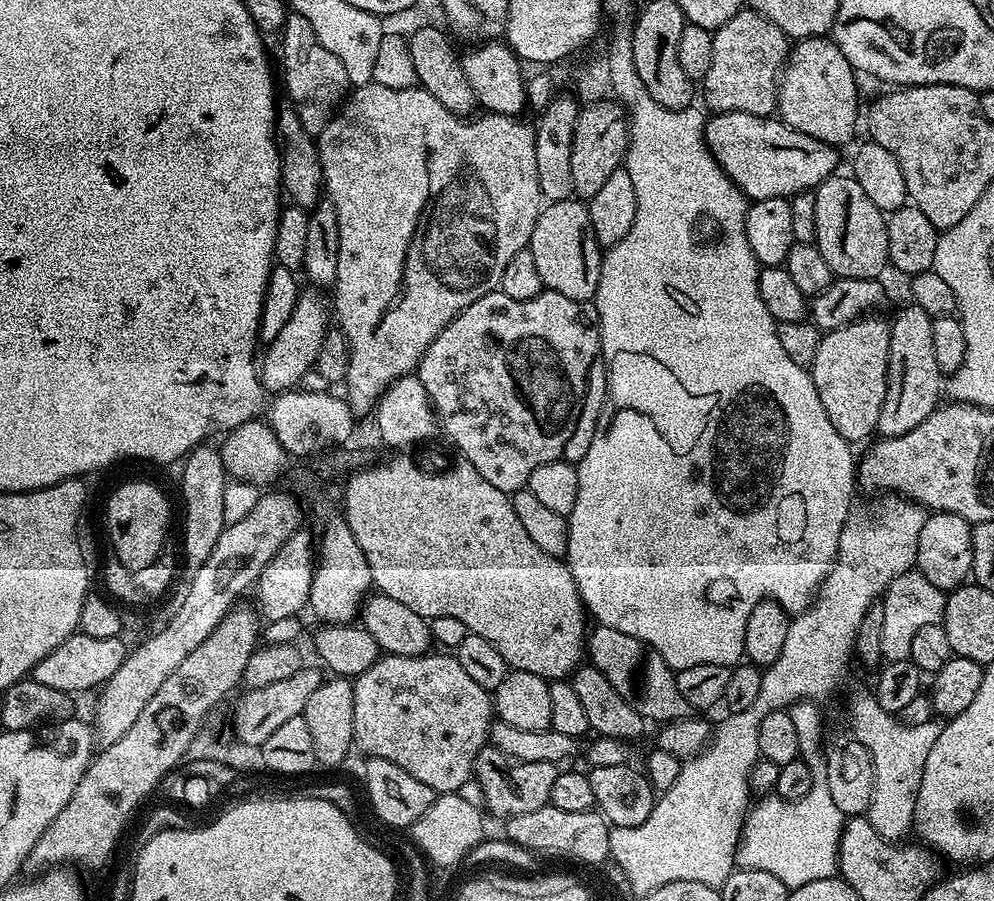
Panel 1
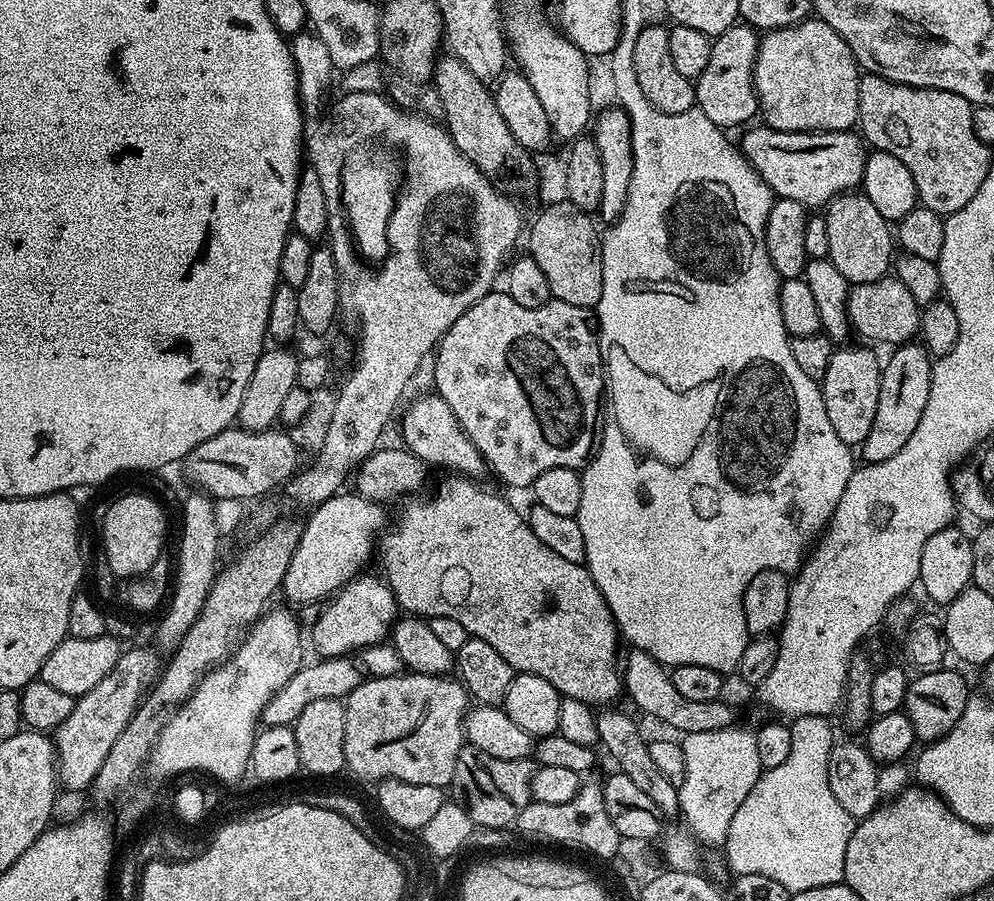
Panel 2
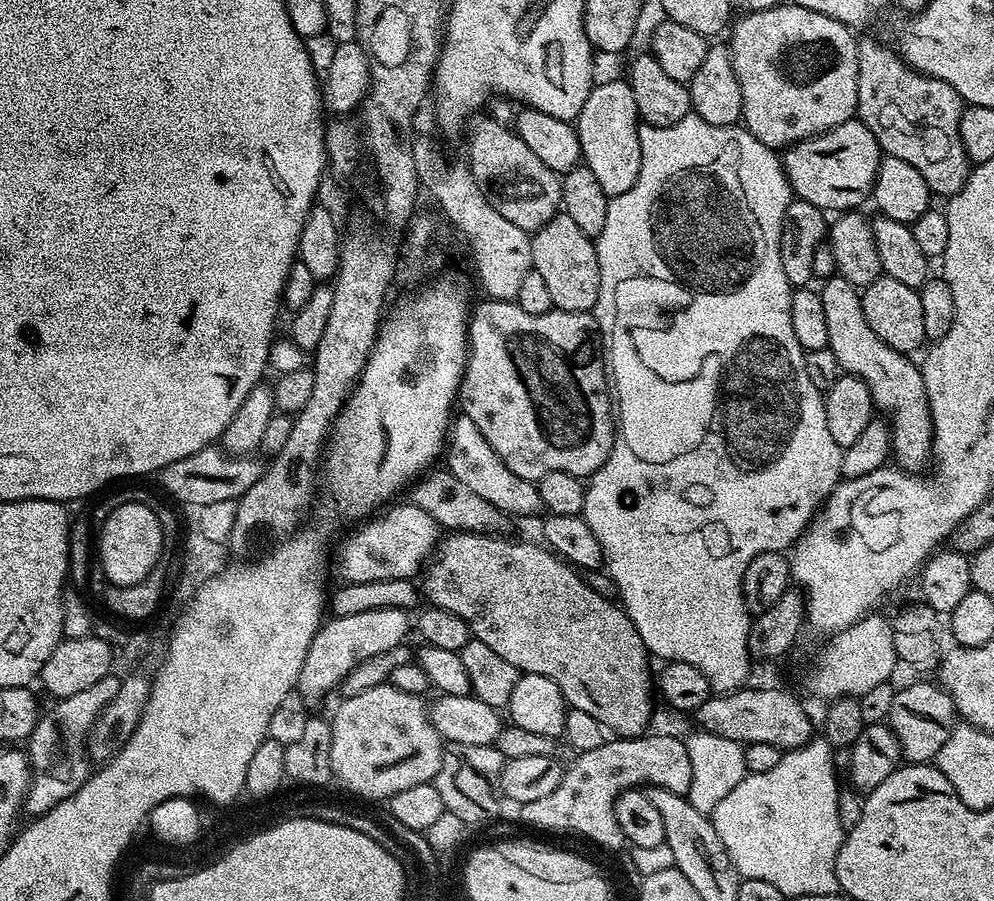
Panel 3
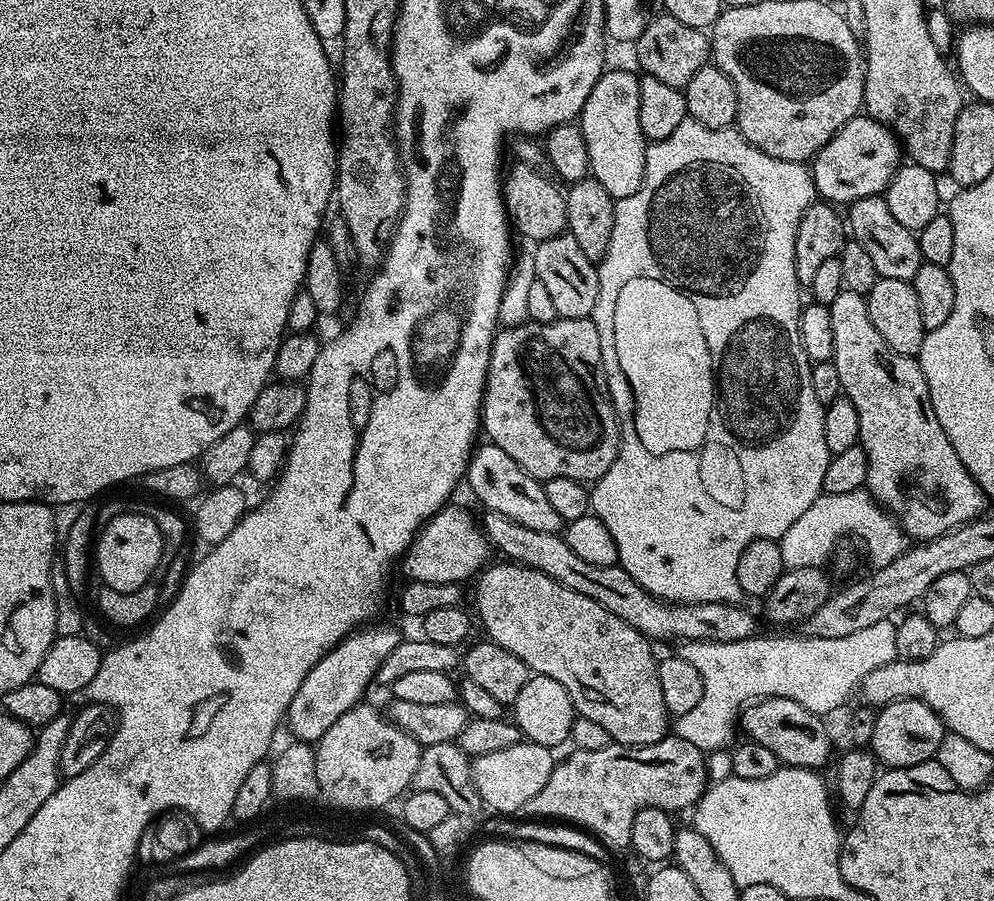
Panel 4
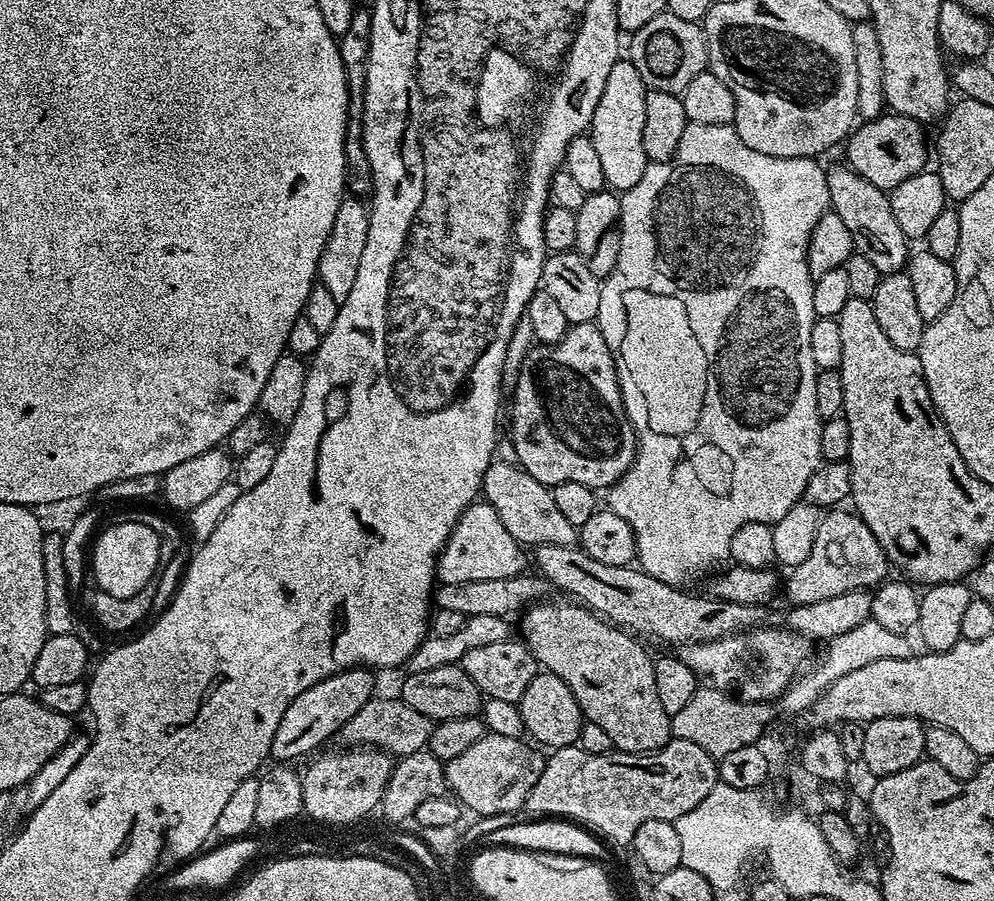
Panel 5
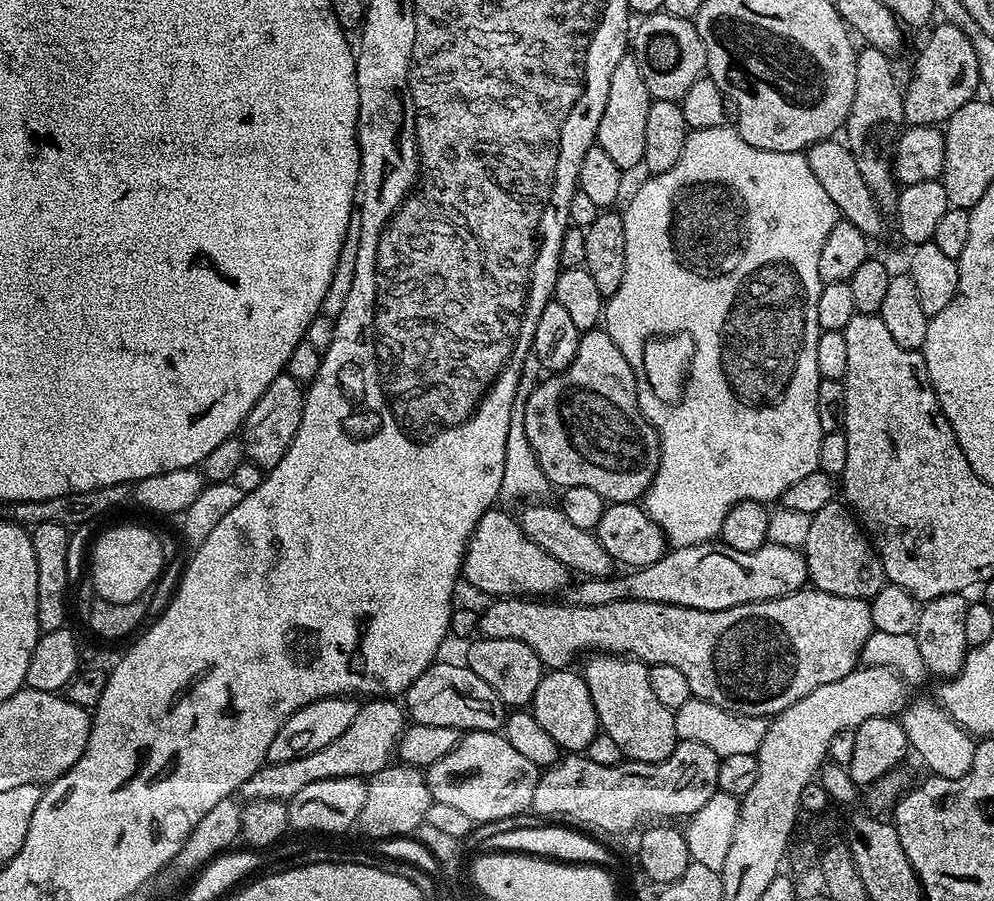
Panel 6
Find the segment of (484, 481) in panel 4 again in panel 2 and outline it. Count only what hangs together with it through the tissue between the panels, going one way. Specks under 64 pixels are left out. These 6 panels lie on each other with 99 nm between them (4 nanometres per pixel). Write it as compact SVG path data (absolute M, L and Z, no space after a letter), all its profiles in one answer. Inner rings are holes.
M435 394L420 396L408 409L405 407L404 421L400 424L400 436L403 447L412 452L418 458L422 458L425 464L440 468L449 468L449 473L460 478L480 478L486 472L486 465L478 446L470 442L470 438L462 430L458 418L454 418L454 410L446 406L446 402Z

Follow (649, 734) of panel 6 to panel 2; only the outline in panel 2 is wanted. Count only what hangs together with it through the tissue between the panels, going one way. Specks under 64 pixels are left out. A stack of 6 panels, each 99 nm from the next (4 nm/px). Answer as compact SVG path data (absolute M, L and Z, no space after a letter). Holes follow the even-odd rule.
M448 478L444 485L433 494L429 500L420 500L424 498L412 498L407 501L408 504L400 512L400 517L396 520L396 529L389 534L388 537L385 535L383 539L379 541L378 544L378 560L380 556L380 564L384 567L384 572L382 571L383 579L386 581L389 588L391 588L394 598L396 599L397 605L405 613L418 616L421 618L427 618L429 616L441 616L442 618L454 618L457 622L462 622L462 626L466 626L469 637L481 640L482 642L490 642L490 646L494 646L494 650L498 650L498 654L502 654L502 658L506 658L506 662L510 662L510 666L516 673L525 672L526 674L538 674L538 678L546 678L546 682L550 682L550 686L554 686L560 692L561 697L569 696L570 698L578 698L578 702L586 702L593 706L612 706L617 703L616 699L622 696L622 672L618 667L618 662L616 666L616 651L619 650L620 644L622 645L622 637L619 632L616 631L616 623L614 618L610 614L610 610L606 606L606 600L602 598L602 594L598 590L598 586L594 582L594 578L589 574L587 567L584 564L575 564L574 562L568 561L566 558L562 558L559 554L554 554L554 550L549 550L543 542L540 541L538 537L535 536L534 530L530 530L527 519L519 512L512 504L507 504L502 497L496 492L487 492L484 488L479 488L477 481L472 478Z

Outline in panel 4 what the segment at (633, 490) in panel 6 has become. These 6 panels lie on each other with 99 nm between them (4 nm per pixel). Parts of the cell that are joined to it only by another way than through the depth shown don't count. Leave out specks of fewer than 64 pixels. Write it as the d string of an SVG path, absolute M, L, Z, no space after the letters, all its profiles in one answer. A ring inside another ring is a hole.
M591 318L557 319L549 324L522 323L516 327L501 327L492 339L492 353L488 363L488 381L484 387L484 403L482 405L482 432L491 443L498 445L526 474L541 482L550 478L574 478L585 482L595 482L600 479L614 462L620 449L620 422L616 415L616 407L612 404L612 395L608 393L608 378L604 374L602 346L598 338L598 326Z

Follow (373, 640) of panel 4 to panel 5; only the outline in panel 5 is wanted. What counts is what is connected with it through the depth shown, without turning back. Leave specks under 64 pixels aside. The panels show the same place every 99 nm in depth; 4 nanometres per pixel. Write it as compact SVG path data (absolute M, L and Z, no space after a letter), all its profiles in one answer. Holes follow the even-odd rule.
M361 666L350 668L346 672L339 672L314 686L310 690L302 690L294 702L290 702L286 714L282 714L282 722L278 722L278 730L274 730L274 742L270 753L271 759L276 762L296 762L299 756L307 752L315 753L328 739L335 737L362 706L372 699L377 691L376 680L369 669Z

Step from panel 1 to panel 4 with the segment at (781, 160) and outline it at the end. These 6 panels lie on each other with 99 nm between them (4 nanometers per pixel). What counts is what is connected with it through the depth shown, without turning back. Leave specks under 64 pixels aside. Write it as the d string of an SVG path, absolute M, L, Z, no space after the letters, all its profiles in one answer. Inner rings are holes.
M857 114L816 152L810 161L810 171L821 201L833 206L847 206L867 196L881 195L901 163L902 145L896 133L873 116Z

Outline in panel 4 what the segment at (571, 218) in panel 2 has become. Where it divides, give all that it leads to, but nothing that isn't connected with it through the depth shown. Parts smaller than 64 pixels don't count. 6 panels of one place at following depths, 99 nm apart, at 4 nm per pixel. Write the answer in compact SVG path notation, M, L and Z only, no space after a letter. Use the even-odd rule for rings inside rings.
M572 235L555 236L535 245L533 258L536 279L540 280L542 286L546 286L546 290L550 293L557 317L562 320L591 317L598 302L600 274L593 260L582 254L582 249L578 247L578 242L574 242Z

